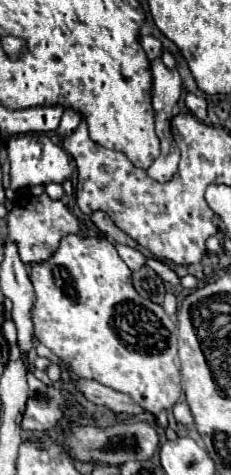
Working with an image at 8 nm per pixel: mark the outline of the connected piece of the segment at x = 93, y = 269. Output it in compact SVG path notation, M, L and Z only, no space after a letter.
M65 236L65 238L61 240L59 250L57 250L47 262L31 264L29 276L31 276L33 288L35 288L35 296L37 296L35 308L33 308L35 338L37 338L41 344L45 344L45 346L47 346L55 356L59 356L63 362L67 362L79 378L97 380L97 382L101 382L101 384L105 384L105 386L109 386L109 388L113 388L113 390L117 390L117 392L123 392L123 394L131 396L135 404L147 408L147 410L153 412L155 416L157 416L163 408L167 408L167 410L173 408L173 404L175 404L175 402L179 400L179 396L181 396L181 384L179 384L179 380L181 380L181 374L179 374L179 372L181 372L181 370L179 370L179 364L177 364L177 326L175 326L175 322L165 314L165 310L163 310L159 304L153 304L151 300L145 300L145 298L141 298L141 296L135 292L135 288L133 288L133 284L131 284L131 270L129 270L127 264L119 258L119 254L117 254L117 250L115 250L115 246L113 246L111 242L107 242L105 238Z

